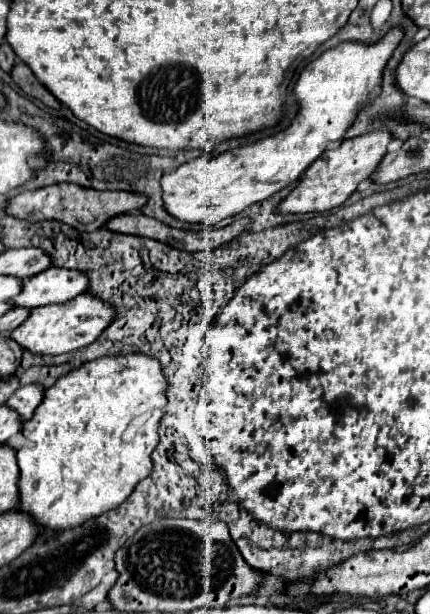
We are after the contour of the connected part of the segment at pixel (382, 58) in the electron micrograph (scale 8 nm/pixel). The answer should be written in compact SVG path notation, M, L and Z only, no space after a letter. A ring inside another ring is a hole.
M392 28L374 46L342 42L340 46L326 50L302 70L294 86L294 94L300 100L300 112L290 128L262 138L256 144L246 144L234 152L220 154L208 162L192 160L164 174L160 180L164 210L182 222L214 226L300 180L304 170L326 150L326 146L346 134L362 104L368 104L380 94L382 70L402 36L400 28ZM184 186L190 186L186 188L190 192L184 192Z

